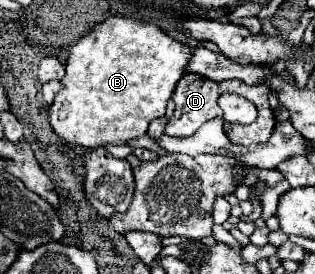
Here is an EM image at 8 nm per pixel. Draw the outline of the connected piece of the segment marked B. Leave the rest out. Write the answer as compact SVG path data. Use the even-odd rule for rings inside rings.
M111 16L99 24L93 32L83 36L69 50L67 74L61 80L63 88L49 106L49 124L57 136L65 142L81 148L105 148L107 144L123 146L135 138L145 136L151 120L165 116L167 100L171 98L179 78L185 74L185 62L189 62L187 46L169 38L153 24Z

